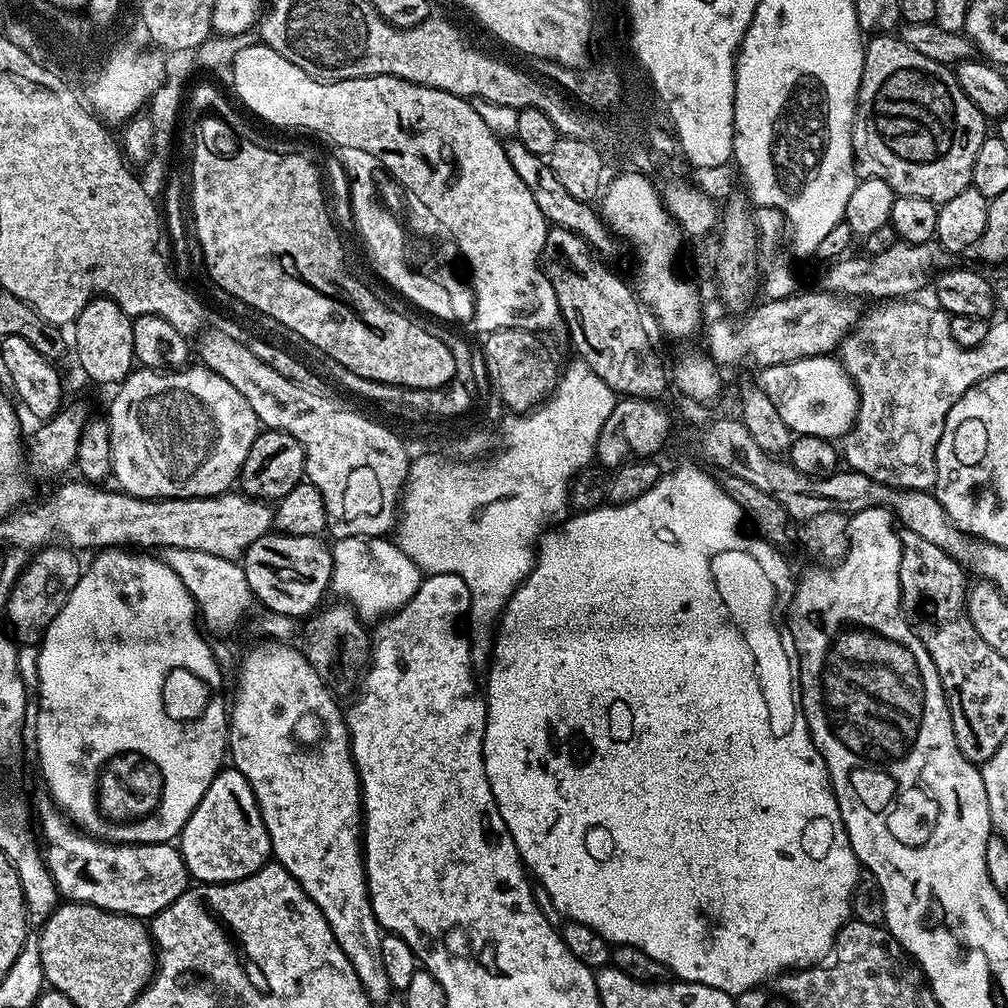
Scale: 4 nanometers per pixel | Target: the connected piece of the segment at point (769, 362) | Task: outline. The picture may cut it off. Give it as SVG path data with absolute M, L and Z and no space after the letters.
M801 291L781 300L764 300L744 316L749 315L737 328L732 320L714 321L708 328L707 355L720 366L757 364L757 369L763 370L802 358L835 353L840 347L840 341L855 328L862 315L862 308L856 305L859 303L855 299L847 296L815 291Z

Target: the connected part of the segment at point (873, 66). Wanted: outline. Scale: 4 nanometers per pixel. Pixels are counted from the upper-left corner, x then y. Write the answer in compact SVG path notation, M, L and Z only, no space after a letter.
M876 34L867 41L860 89L856 95L856 117L852 119L852 154L856 165L856 175L860 180L881 179L893 189L896 196L926 198L938 206L950 202L950 198L954 198L957 194L962 194L962 190L972 187L974 158L978 155L978 146L982 146L986 135L984 124L986 125L986 118L978 110L978 106L974 106L974 102L970 102L970 98L966 98L962 86L958 86L955 71L949 65L934 62L934 58L926 58L923 54L918 54L918 50L910 50L910 46L906 46L904 40L892 34Z

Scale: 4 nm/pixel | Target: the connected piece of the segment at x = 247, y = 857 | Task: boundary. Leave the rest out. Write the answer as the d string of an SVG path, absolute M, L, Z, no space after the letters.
M225 767L214 778L214 782L210 782L206 794L202 794L202 802L198 802L194 814L190 814L186 826L179 834L178 847L180 857L188 867L189 877L201 884L229 884L254 874L264 864L269 863L272 856L272 843L262 822L262 814L254 798L254 790L238 769Z

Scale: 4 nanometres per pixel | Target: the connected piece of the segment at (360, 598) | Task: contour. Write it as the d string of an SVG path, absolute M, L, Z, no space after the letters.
M343 536L331 547L331 591L351 604L361 619L372 621L391 615L417 593L423 573L395 541L387 537Z

